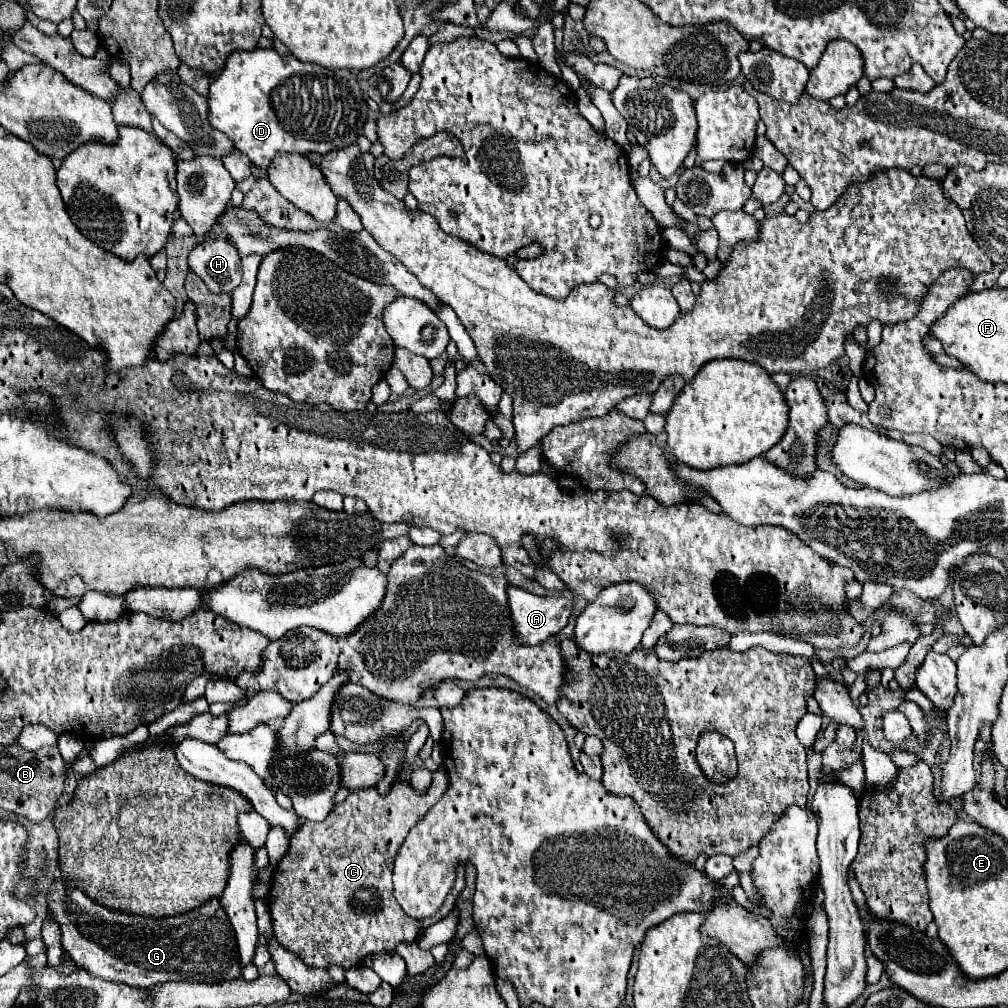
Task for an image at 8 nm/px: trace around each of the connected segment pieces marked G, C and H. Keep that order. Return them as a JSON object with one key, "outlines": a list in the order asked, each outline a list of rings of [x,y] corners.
{"outlines":[[[[55,879],[49,889],[49,911],[53,913],[53,917],[57,917],[61,925],[63,949],[81,969],[85,969],[93,977],[101,977],[105,981],[115,981],[115,983],[127,983],[139,989],[149,989],[165,981],[213,983],[213,981],[227,981],[241,977],[235,933],[233,927],[229,925],[229,919],[219,899],[211,899],[205,905],[179,917],[151,919],[151,917],[135,917],[119,911],[109,911],[93,903],[79,889],[67,889],[61,879]]],[[[435,771],[427,791],[417,793],[409,785],[393,783],[389,795],[379,795],[373,787],[351,793],[325,821],[307,821],[287,855],[275,869],[269,893],[275,939],[297,953],[309,967],[327,969],[337,965],[351,969],[367,955],[391,953],[397,943],[415,943],[423,929],[447,917],[457,895],[465,887],[465,866],[456,871],[455,885],[434,917],[417,921],[403,913],[393,899],[393,861],[409,829],[441,799],[449,779],[445,771]]],[[[223,237],[199,243],[189,253],[189,269],[195,271],[213,293],[233,293],[241,283],[241,257],[237,247]]]]}

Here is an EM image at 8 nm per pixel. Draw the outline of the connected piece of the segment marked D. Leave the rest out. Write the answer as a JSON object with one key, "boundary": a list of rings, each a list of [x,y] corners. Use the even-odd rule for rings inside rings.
{"boundary":[[[261,47],[255,51],[237,51],[227,57],[223,71],[211,79],[207,105],[207,117],[213,129],[225,133],[235,143],[235,147],[245,153],[257,167],[267,167],[277,151],[329,153],[333,149],[353,145],[367,119],[367,103],[361,95],[353,71],[331,71],[315,63],[303,63],[293,55],[283,57],[275,49]]]}

